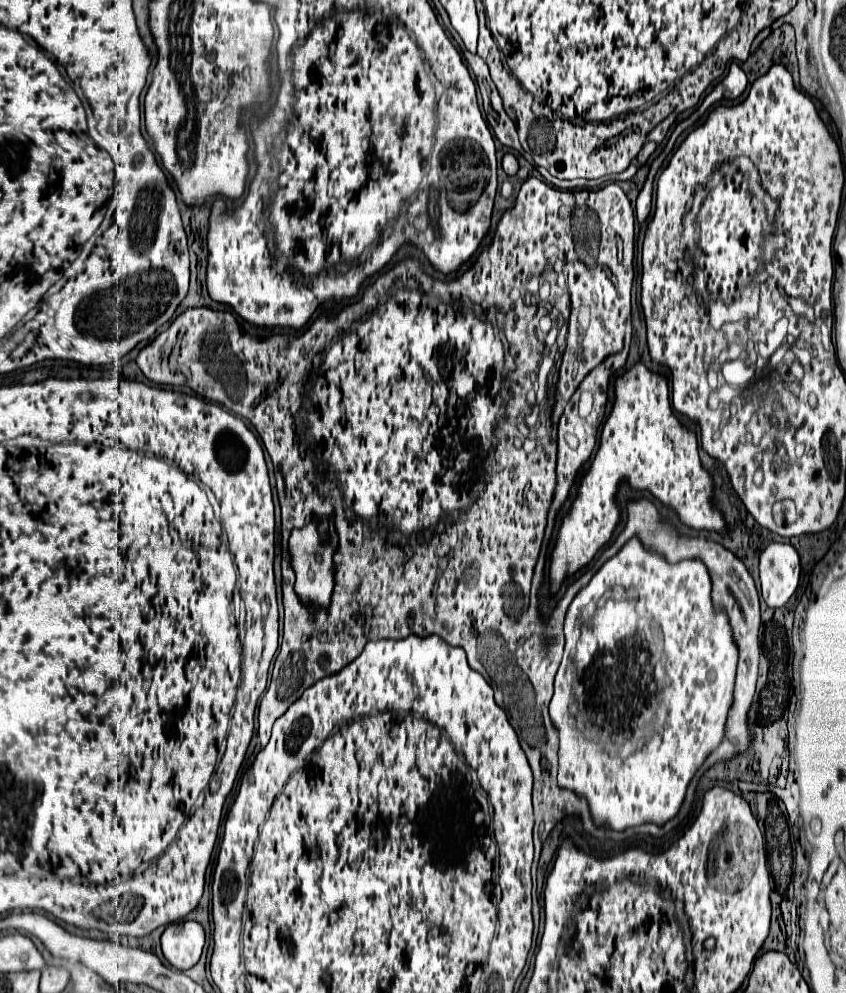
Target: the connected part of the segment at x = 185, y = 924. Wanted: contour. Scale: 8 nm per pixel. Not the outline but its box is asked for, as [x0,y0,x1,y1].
[161,921,205,971]

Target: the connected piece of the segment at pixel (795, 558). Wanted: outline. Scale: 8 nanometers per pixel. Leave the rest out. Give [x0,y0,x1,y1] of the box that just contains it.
[761,543,799,607]

